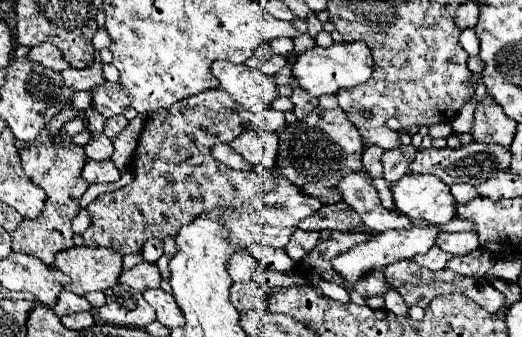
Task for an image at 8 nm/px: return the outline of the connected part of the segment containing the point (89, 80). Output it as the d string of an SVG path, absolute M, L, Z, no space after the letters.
M95 52L95 60L87 68L81 68L81 70L69 68L69 70L63 70L61 74L63 74L63 80L69 80L67 86L73 86L77 92L105 84L99 52Z

